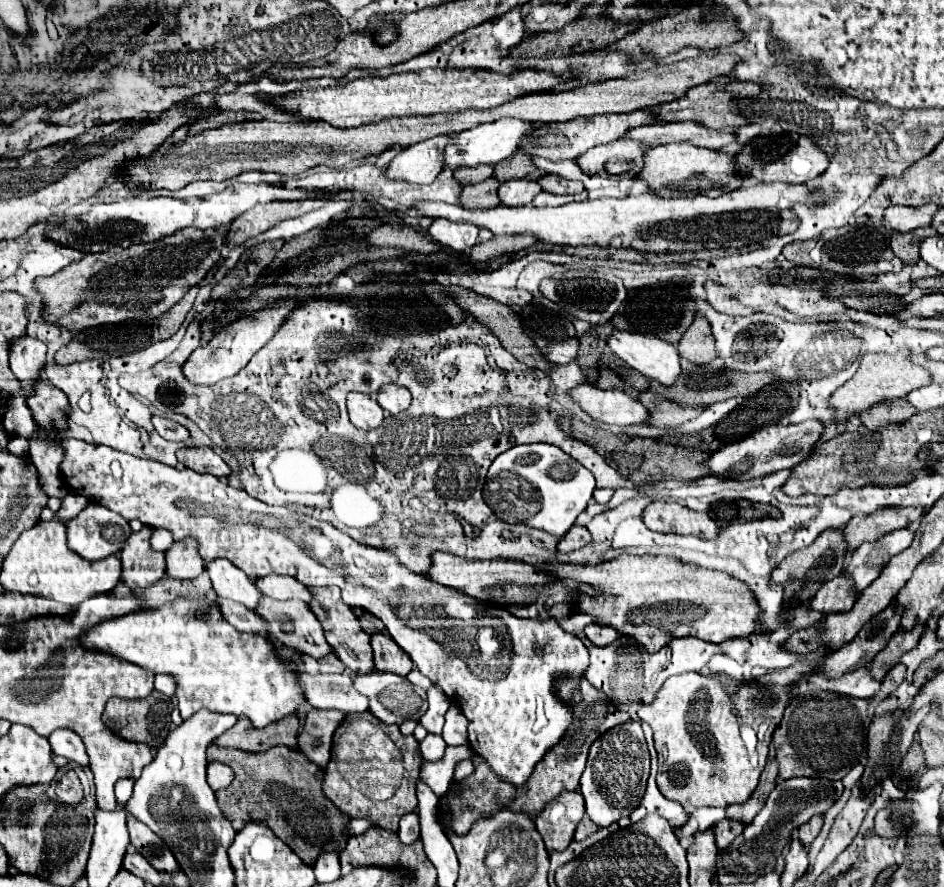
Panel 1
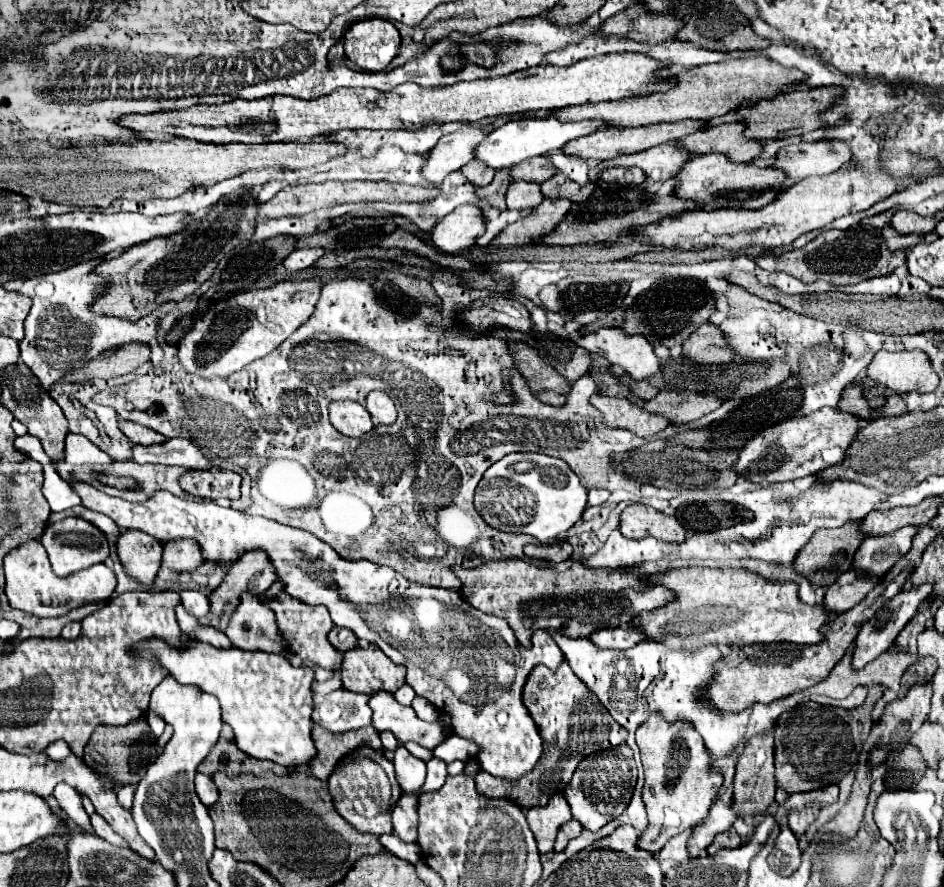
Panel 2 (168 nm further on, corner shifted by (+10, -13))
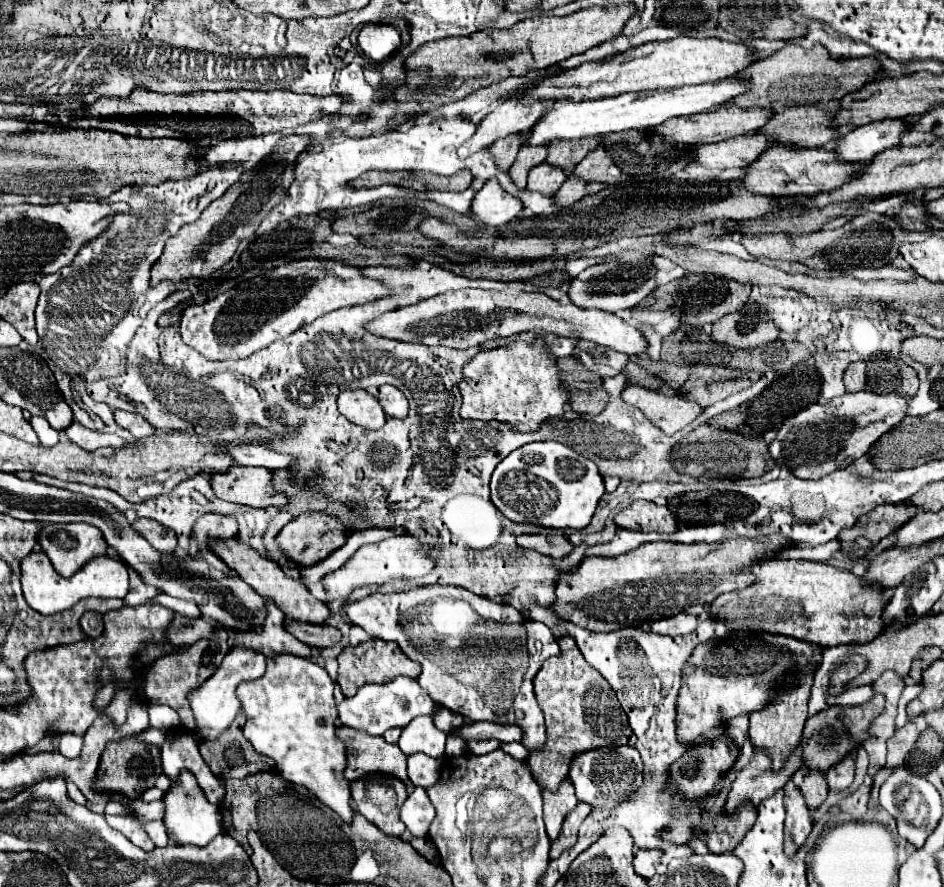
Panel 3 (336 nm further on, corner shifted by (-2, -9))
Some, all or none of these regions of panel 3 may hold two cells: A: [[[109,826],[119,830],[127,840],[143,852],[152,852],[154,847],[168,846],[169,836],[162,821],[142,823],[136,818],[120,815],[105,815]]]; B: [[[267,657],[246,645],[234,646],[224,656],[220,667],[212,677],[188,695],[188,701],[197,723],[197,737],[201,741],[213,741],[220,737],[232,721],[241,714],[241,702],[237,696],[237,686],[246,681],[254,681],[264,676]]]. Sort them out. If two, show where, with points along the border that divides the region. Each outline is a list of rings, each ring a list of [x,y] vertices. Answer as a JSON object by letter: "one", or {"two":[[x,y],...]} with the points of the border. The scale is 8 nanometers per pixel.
{"A":{"two":[[139,821],[146,834],[155,846]]},"B":"one"}

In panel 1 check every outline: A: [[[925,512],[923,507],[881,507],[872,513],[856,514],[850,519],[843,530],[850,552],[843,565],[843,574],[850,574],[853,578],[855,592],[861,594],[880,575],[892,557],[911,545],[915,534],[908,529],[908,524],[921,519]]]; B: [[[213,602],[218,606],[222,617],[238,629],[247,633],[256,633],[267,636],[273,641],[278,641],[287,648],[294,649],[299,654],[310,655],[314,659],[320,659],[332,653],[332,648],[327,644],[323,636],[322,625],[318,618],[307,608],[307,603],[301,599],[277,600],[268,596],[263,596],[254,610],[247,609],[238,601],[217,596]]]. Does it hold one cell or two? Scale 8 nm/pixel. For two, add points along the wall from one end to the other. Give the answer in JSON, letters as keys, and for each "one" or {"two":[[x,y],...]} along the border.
{"A":{"two":[[907,527],[883,533],[871,541],[864,541],[850,553]]},"B":{"two":[[252,612],[255,612],[265,622],[265,635]]}}

